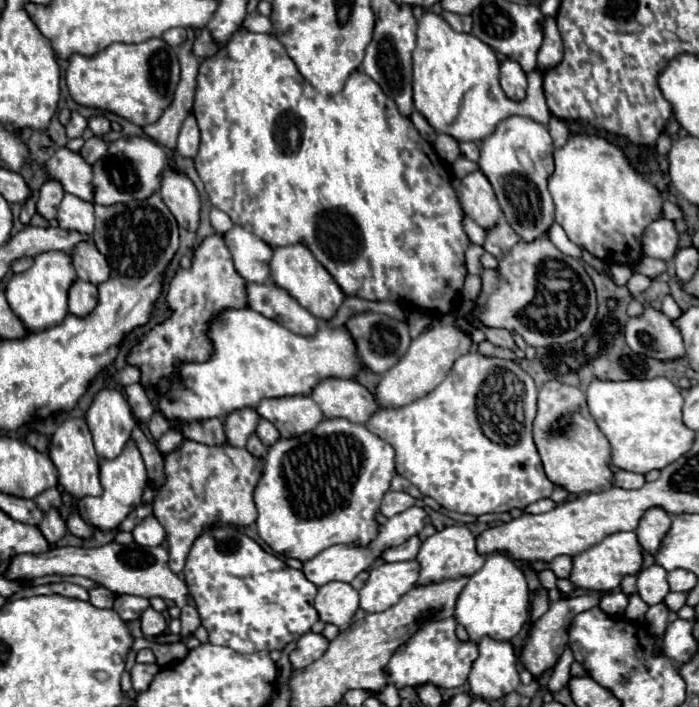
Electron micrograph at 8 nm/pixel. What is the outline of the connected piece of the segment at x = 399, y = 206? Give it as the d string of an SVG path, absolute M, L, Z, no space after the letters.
M245 28L237 30L237 36L229 40L221 52L205 58L199 68L197 76L197 92L195 92L195 106L193 114L201 128L201 146L195 156L195 168L199 178L205 184L205 190L215 208L223 210L233 224L243 226L245 230L253 232L257 238L267 242L271 248L277 244L305 244L313 252L313 256L327 268L333 280L339 284L345 296L359 296L363 300L389 300L389 302L411 302L411 306L427 312L445 314L451 306L459 306L459 294L463 290L463 282L467 276L465 266L465 250L469 248L469 238L463 230L463 210L457 200L455 188L451 186L449 168L445 168L443 160L433 152L433 146L419 134L413 122L399 114L397 104L389 100L377 82L369 80L365 72L357 70L349 76L345 88L335 96L321 96L299 72L289 54L285 52L283 44L273 34L255 34Z

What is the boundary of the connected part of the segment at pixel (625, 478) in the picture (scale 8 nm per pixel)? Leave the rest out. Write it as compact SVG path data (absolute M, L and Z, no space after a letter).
M617 470L613 474L613 486L619 486L619 488L641 488L641 484L645 484L645 478L641 474L627 472L627 470Z

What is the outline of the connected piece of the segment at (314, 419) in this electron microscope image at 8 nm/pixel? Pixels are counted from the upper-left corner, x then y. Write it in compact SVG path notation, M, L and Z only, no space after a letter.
M305 394L267 398L257 406L257 412L281 432L281 438L301 436L323 420L323 412L317 402Z

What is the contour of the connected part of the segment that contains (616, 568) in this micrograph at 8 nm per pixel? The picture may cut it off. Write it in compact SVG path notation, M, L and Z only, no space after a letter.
M615 532L611 536L605 536L599 544L587 548L585 552L573 556L573 570L571 570L569 582L585 590L611 592L619 588L623 576L637 574L641 570L641 564L643 564L643 556L641 556L641 546L637 542L637 534L635 532Z

